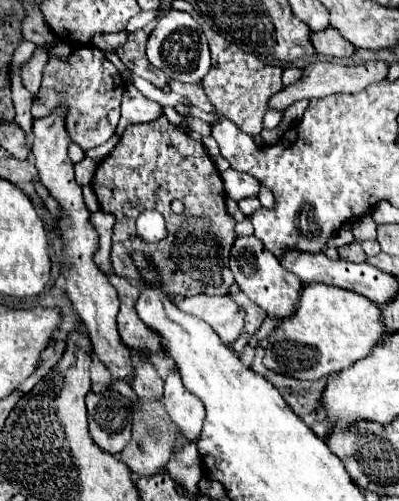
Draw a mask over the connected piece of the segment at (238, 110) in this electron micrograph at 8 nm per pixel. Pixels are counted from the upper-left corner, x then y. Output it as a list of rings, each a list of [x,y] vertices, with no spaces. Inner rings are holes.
[[[208,17],[203,32],[207,35],[211,59],[213,59],[209,73],[201,79],[207,99],[213,103],[215,111],[221,117],[229,117],[241,131],[249,135],[259,135],[263,129],[263,115],[267,111],[267,103],[271,95],[283,89],[283,81],[281,81],[283,69],[279,65],[263,63],[255,53],[247,53],[239,45],[233,45],[230,39],[226,39],[224,33],[214,25],[208,25]]]

